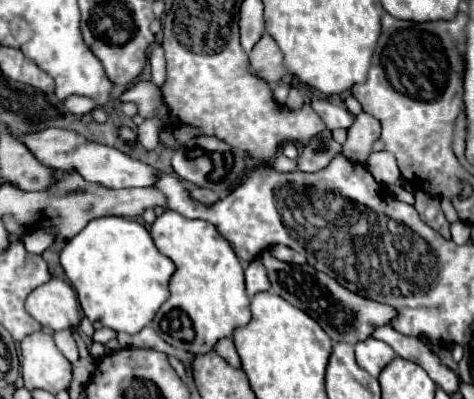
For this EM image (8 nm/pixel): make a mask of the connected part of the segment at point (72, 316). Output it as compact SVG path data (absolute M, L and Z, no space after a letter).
M50 279L36 287L26 299L26 311L46 329L76 329L80 325L78 299L70 283Z

